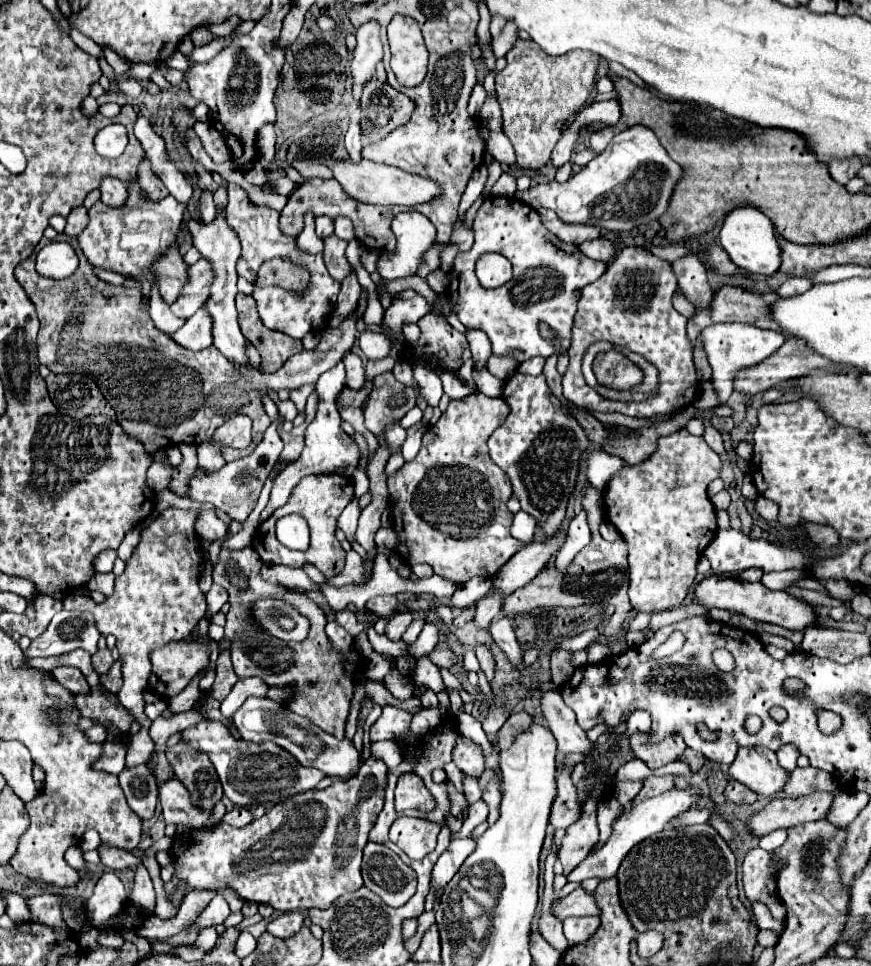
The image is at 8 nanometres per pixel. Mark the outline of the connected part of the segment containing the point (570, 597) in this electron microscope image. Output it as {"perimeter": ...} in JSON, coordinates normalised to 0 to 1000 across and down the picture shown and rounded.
{"perimeter":[[[677,504],[668,519],[670,527],[675,529],[675,541],[680,548],[680,560],[675,566],[670,566],[657,581],[650,593],[641,593],[634,589],[622,589],[620,595],[611,599],[604,608],[588,614],[581,622],[576,633],[579,635],[602,635],[611,633],[615,628],[666,628],[666,626],[680,626],[680,624],[700,624],[707,628],[707,647],[714,647],[716,643],[716,624],[721,624],[721,606],[723,606],[723,593],[721,593],[721,581],[719,581],[719,562],[716,560],[693,560],[687,546],[693,537],[693,525],[691,525],[691,510],[682,504]]]}

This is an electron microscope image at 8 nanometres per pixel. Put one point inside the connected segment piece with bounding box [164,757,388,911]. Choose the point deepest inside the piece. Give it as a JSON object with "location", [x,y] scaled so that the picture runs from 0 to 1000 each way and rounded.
{"location":[350,882]}

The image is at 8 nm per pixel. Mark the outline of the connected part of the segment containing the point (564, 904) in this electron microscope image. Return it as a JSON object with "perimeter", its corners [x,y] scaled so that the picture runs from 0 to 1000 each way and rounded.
{"perimeter":[[[664,918],[654,927],[645,929],[636,943],[638,943],[638,949],[645,951],[645,953],[650,949],[666,949],[666,947],[684,947],[684,949],[689,949],[689,945],[691,945],[684,931],[682,931],[682,924],[675,924],[668,918]]]}

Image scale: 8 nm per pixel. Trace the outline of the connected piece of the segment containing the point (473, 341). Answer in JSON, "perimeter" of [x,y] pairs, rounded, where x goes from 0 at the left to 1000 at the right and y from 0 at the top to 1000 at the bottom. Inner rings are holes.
{"perimeter":[[[537,341],[535,349],[537,349],[540,363],[542,363],[542,372],[544,372],[544,382],[546,382],[546,384],[558,382],[558,374],[560,374],[560,370],[565,367],[560,349],[558,349],[553,343],[544,343],[544,341]]]}

